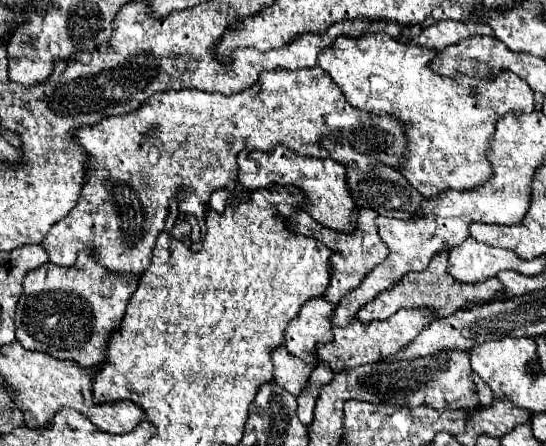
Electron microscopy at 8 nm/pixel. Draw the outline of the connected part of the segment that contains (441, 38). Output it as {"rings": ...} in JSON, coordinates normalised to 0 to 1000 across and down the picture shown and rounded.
{"rings":[[[804,47],[775,61],[775,74],[756,87],[756,96],[789,110],[815,110],[859,78],[903,78],[892,56],[844,56],[841,47]]]}

